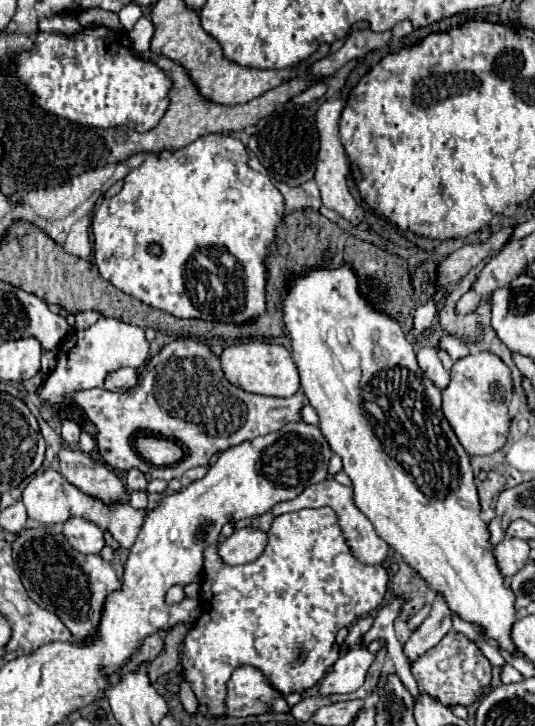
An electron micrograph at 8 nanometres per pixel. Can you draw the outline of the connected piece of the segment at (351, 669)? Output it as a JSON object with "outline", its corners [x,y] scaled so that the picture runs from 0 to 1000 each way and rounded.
{"outline":[[[660,893],[637,901],[634,909],[622,915],[622,923],[600,937],[596,956],[652,956],[675,948],[697,906],[701,904],[686,893]]]}

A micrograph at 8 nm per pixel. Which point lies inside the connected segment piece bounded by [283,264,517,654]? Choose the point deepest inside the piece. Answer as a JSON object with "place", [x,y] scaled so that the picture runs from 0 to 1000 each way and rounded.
{"place":[708,567]}

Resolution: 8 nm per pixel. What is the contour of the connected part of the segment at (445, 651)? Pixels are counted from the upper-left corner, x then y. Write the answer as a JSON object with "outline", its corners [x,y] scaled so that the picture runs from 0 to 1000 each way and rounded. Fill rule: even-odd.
{"outline":[[[839,871],[817,890],[772,909],[768,926],[783,942],[783,950],[798,953],[798,959],[821,964],[832,972],[880,972],[918,939],[918,912],[903,904],[884,882],[858,871]]]}

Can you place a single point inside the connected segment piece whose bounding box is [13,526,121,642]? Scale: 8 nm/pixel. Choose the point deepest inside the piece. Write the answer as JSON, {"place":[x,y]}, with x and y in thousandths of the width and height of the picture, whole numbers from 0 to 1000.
{"place":[138,807]}

